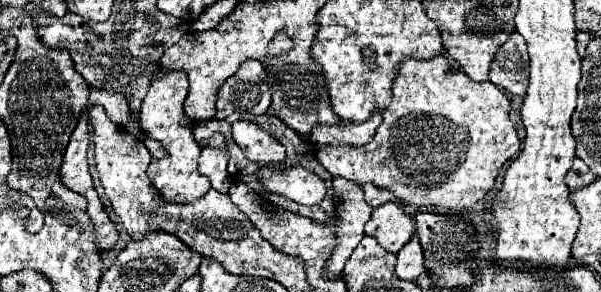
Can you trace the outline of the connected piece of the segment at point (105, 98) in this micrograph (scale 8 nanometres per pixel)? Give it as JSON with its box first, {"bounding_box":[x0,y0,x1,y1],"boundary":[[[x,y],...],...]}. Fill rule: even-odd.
{"bounding_box":[89,89,133,125],"boundary":[[[93,89],[89,103],[103,103],[109,119],[117,125],[127,125],[133,117],[131,107],[121,93],[111,93],[111,91],[105,91],[105,89]]]}

